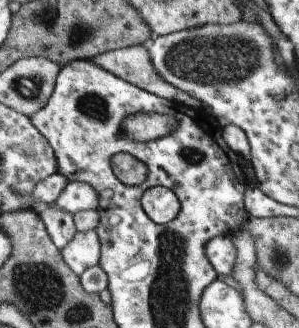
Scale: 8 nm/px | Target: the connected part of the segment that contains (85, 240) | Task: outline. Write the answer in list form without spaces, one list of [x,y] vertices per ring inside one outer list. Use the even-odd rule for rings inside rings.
[[[95,230],[74,232],[71,240],[59,252],[64,263],[80,275],[86,268],[99,263],[99,239]]]

